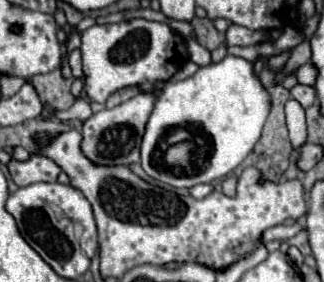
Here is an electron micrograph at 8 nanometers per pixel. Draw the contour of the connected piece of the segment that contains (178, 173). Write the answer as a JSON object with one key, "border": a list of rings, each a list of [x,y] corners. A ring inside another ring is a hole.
{"border":[[[227,55],[221,63],[163,87],[141,141],[141,165],[149,177],[173,187],[223,179],[253,151],[267,115],[269,95],[253,73],[253,63]]]}

